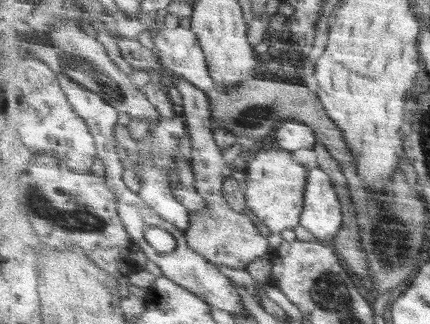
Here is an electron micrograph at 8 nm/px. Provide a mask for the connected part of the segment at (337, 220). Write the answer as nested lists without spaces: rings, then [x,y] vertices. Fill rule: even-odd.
[[[321,167],[313,168],[309,177],[301,225],[312,231],[317,239],[337,236],[345,218],[332,177]]]

